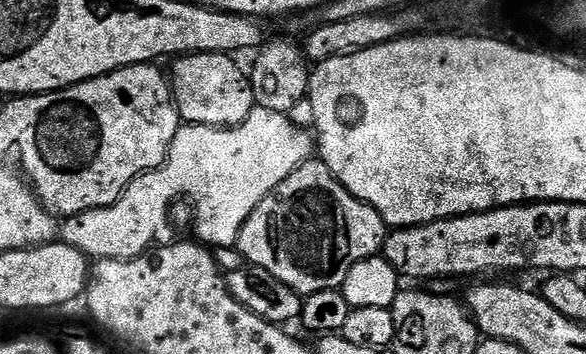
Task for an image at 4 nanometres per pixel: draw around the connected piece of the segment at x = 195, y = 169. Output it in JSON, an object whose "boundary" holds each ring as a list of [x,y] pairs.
{"boundary":[[[256,106],[235,128],[210,128],[204,124],[183,124],[169,146],[167,161],[161,167],[145,172],[130,184],[108,208],[85,210],[76,216],[66,217],[60,223],[58,239],[62,243],[81,250],[92,261],[136,260],[152,246],[172,239],[171,228],[167,225],[167,215],[171,203],[178,196],[188,196],[195,203],[195,232],[204,245],[215,248],[234,249],[247,219],[265,202],[265,198],[293,170],[297,170],[313,156],[313,136],[306,127],[296,124],[288,115]]]}

